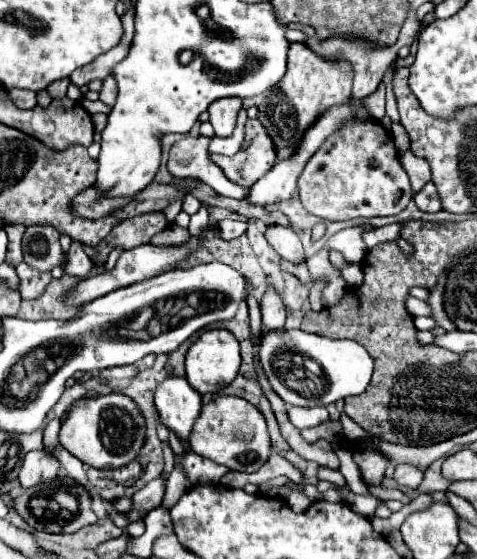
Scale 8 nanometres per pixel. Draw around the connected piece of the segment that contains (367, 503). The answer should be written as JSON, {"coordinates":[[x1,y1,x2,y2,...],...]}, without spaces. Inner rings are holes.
{"coordinates":[[351,494,351,500,347,500,347,504,349,504,355,512,363,514,365,518,373,518,379,500,377,500,375,496,357,496,357,494]]}

